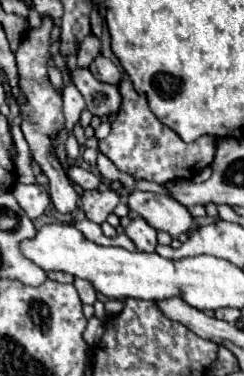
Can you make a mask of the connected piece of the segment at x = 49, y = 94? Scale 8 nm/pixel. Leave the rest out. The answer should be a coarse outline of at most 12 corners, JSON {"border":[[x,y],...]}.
{"border":[[44,16],[16,52],[22,132],[50,180],[50,200],[72,214],[78,194],[52,136],[64,128],[62,94],[46,60],[52,20]]}

